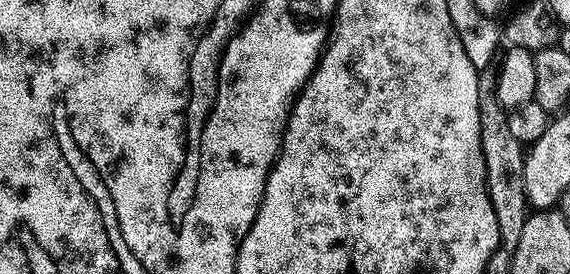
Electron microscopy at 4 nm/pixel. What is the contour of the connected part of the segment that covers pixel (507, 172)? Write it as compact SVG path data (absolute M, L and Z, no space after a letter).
M491 72L479 76L479 111L481 112L481 152L485 156L485 176L489 200L493 204L493 216L497 216L499 244L504 251L517 248L521 231L527 223L529 203L525 192L525 146L509 132L507 111L495 95L496 75Z

